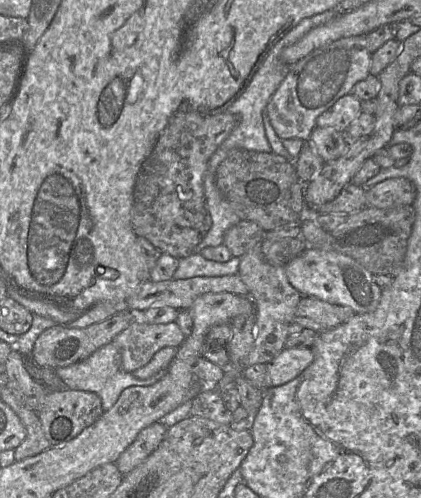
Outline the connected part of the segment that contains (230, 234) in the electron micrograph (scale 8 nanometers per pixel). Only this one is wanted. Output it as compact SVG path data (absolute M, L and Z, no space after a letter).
M241 220L225 232L223 244L230 250L232 256L241 257L260 245L264 233L265 231L255 222Z

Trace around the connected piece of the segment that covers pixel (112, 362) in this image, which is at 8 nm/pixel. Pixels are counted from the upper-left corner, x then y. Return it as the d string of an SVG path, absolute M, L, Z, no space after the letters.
M112 342L102 346L86 359L70 366L58 368L55 373L61 378L66 389L82 390L97 394L102 400L103 410L110 409L126 388L132 386L149 386L160 380L164 372L154 374L148 379L136 378L121 367L121 353Z

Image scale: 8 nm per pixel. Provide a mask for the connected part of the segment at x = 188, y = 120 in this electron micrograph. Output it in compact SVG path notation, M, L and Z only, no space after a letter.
M183 106L171 117L137 176L133 193L132 226L138 237L146 238L162 253L178 259L194 252L212 225L204 194L204 176L208 162L229 137L237 122L237 118L227 111L202 113L188 106Z

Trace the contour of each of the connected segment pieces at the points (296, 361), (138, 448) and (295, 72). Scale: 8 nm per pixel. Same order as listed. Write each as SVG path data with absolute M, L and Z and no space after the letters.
M284 348L267 366L267 389L299 376L314 360L312 348Z
M156 422L139 432L133 443L119 456L115 465L125 476L155 451L167 432L167 427Z
M366 35L341 38L327 43L290 65L289 72L266 105L266 112L279 138L308 141L316 128L317 118L342 96L352 93L353 87L370 75L372 54L367 49Z

